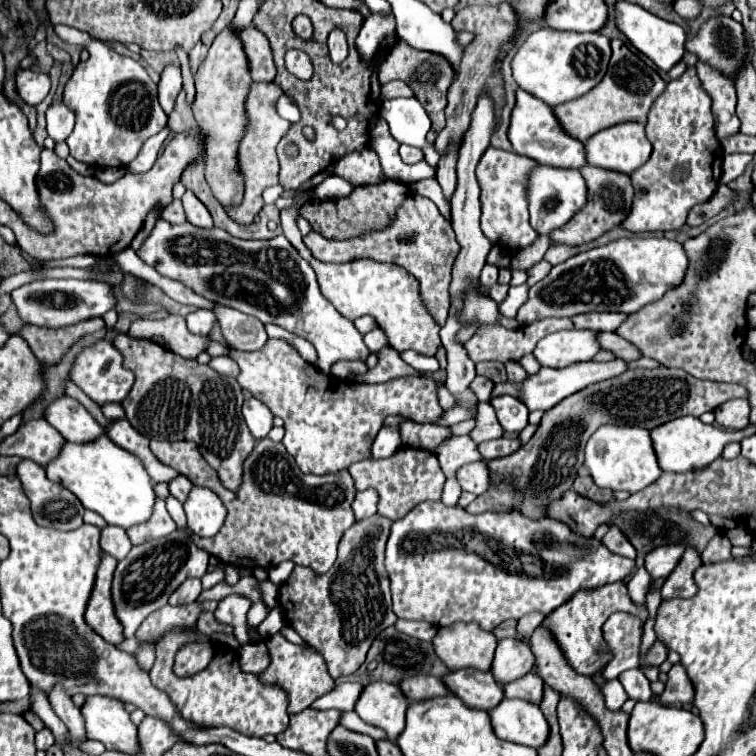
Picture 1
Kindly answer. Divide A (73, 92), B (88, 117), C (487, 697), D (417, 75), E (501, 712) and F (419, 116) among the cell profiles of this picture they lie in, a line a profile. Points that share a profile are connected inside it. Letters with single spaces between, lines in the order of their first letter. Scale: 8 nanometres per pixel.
A B
C
D
E
F

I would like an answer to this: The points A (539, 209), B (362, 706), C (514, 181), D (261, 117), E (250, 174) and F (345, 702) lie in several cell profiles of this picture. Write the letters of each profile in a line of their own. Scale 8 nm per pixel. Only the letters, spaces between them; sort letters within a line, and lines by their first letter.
A
B
C
D E
F

